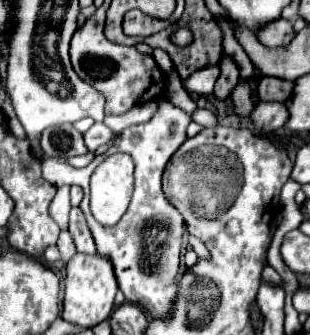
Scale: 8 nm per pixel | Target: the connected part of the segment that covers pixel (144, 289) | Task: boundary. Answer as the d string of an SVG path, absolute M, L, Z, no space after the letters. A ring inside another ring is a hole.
M160 98L156 114L148 122L126 128L114 140L114 144L104 154L96 156L88 166L72 168L70 164L56 160L56 158L44 158L42 162L42 176L50 184L54 186L78 184L83 189L84 196L80 203L80 210L86 216L88 228L98 246L98 254L112 262L118 286L122 294L126 296L126 300L142 306L142 310L146 310L152 318L168 318L176 302L176 290L178 290L178 280L180 280L180 274L178 274L180 248L182 248L182 236L184 236L186 224L184 224L182 214L166 200L162 192L162 172L168 160L172 158L172 154L178 150L178 146L184 144L186 128L190 122L192 118L184 110L176 108L166 98ZM116 152L130 154L135 164L132 202L116 226L102 228L90 214L90 177L98 166L98 162L106 160L110 154L116 154ZM160 222L164 224L164 230L156 230L156 244L148 246L144 242L146 224L150 226L150 224L160 224Z

